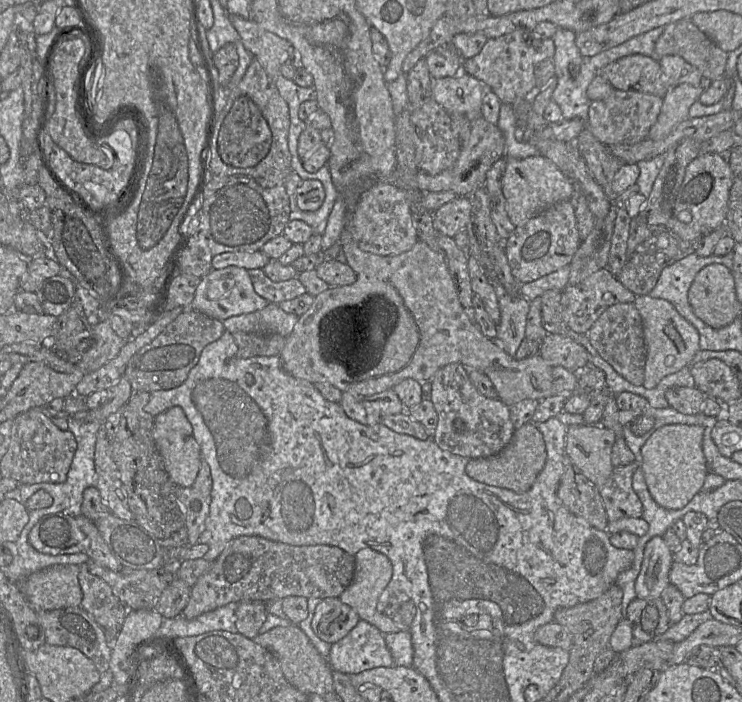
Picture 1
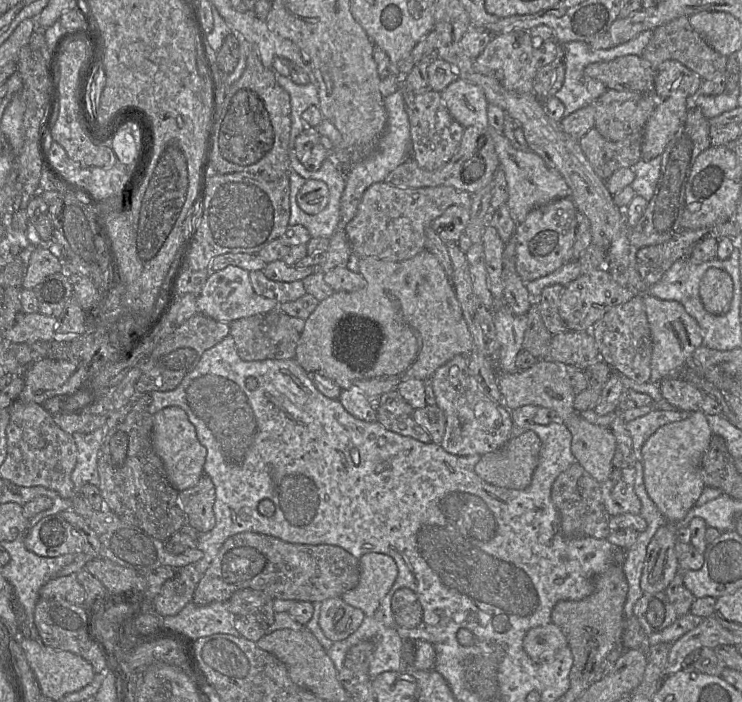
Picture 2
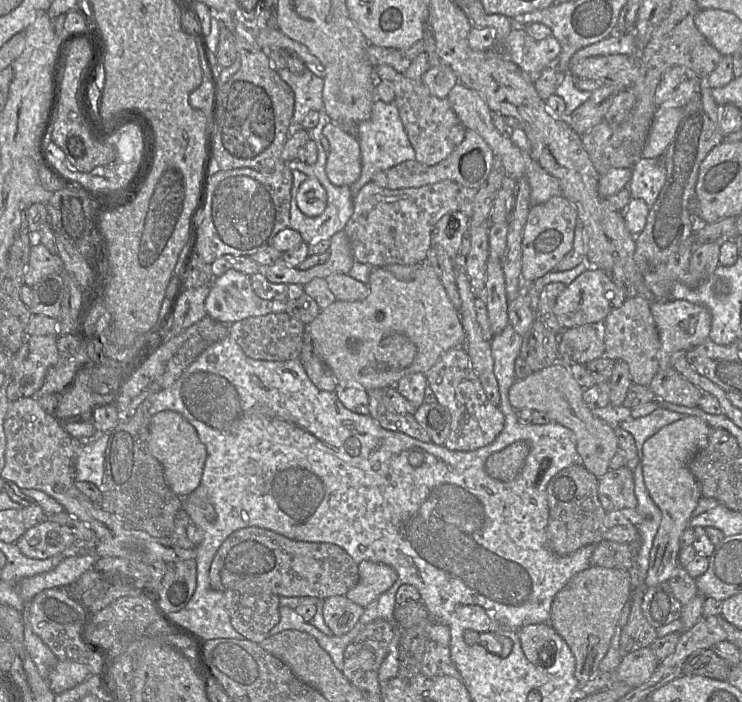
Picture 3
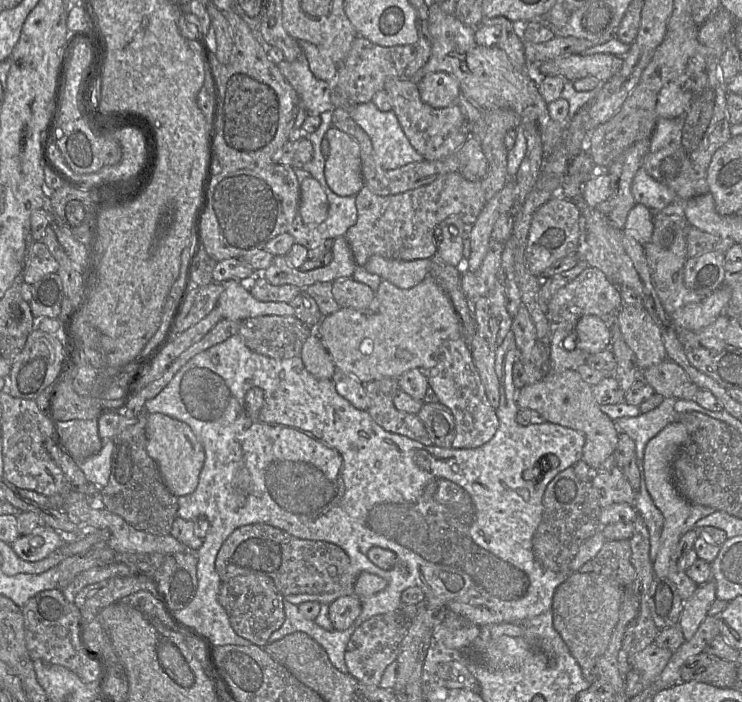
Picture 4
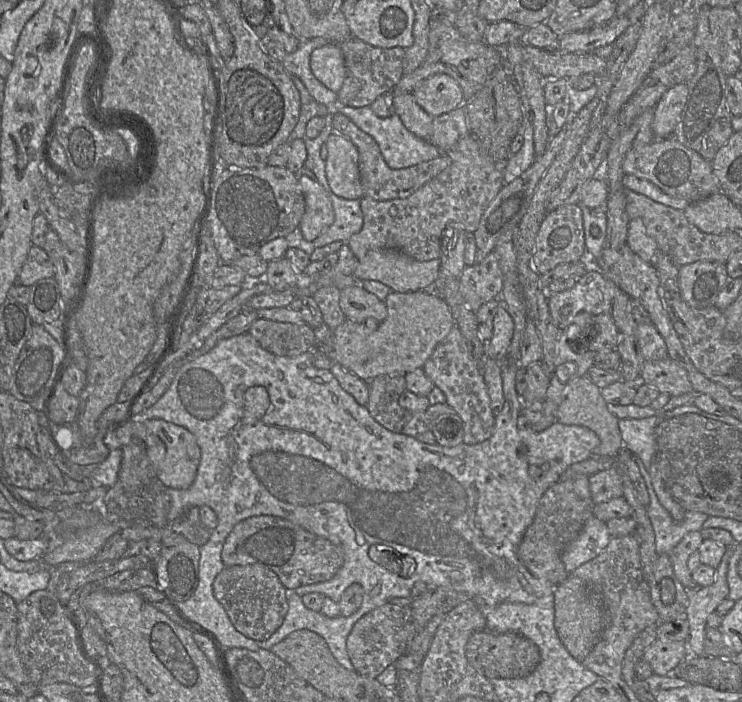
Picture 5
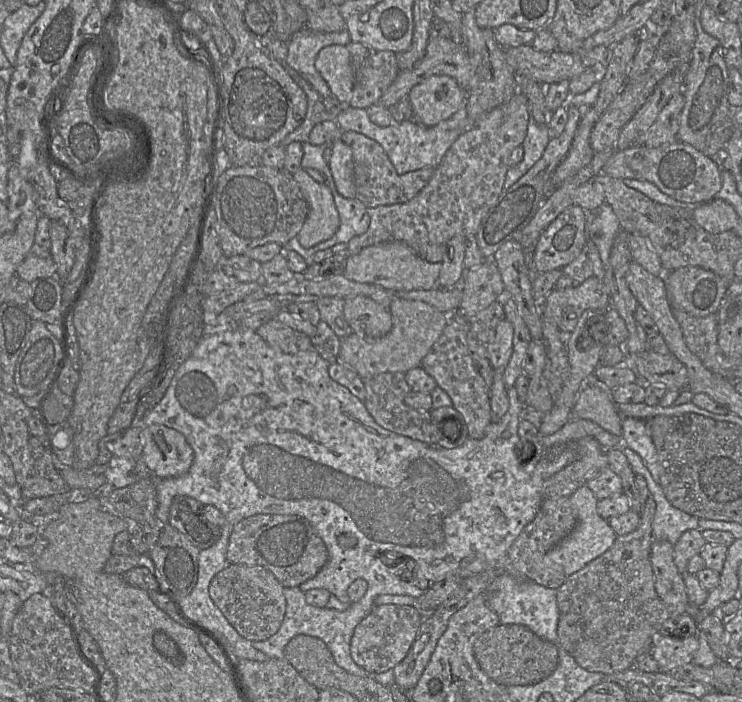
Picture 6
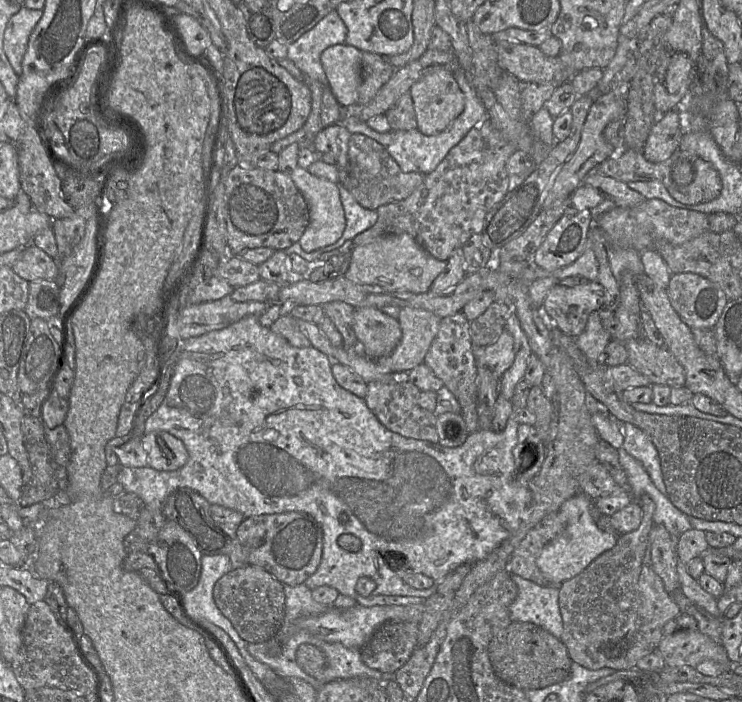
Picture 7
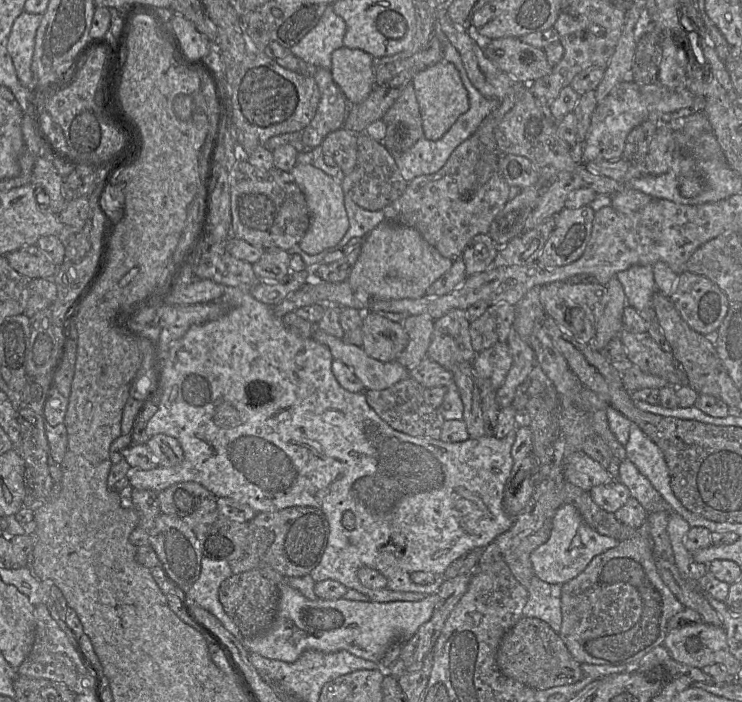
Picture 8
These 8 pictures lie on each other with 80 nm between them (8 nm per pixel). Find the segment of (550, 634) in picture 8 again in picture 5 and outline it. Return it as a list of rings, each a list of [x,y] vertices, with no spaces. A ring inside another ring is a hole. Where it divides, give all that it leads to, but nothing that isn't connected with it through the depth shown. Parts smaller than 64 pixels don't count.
[[[512,632],[474,633],[465,647],[465,655],[473,668],[487,679],[523,678],[529,676],[541,661],[539,647],[528,638]]]

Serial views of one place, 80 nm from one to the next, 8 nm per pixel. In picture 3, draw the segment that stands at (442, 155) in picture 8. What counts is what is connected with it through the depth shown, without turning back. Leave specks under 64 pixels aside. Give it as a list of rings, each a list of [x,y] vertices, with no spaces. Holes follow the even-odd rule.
[[[375,100],[369,119],[356,126],[356,138],[361,150],[362,169],[358,180],[349,186],[353,199],[364,185],[372,182],[375,173],[390,169],[404,161],[415,160],[415,151],[401,121],[395,100],[391,103]]]

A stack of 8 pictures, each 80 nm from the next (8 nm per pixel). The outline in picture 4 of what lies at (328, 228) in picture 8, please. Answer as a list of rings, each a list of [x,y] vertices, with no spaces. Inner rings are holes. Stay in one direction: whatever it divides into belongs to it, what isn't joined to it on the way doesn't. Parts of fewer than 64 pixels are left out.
[[[313,177],[300,183],[299,214],[309,227],[322,223],[328,216],[329,203],[320,183]]]

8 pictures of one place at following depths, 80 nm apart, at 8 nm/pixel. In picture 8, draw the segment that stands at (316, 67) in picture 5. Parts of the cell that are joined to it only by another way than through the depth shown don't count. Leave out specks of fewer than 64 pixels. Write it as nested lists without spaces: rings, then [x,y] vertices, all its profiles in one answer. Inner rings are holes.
[[[341,47],[331,55],[331,75],[351,105],[364,101],[375,85],[373,57],[360,49]]]

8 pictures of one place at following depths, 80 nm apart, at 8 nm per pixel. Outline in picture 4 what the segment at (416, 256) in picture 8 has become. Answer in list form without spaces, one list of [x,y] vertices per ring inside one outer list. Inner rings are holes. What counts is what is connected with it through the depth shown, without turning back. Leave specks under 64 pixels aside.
[[[373,255],[363,266],[398,288],[410,289],[430,275],[431,259],[403,261]]]

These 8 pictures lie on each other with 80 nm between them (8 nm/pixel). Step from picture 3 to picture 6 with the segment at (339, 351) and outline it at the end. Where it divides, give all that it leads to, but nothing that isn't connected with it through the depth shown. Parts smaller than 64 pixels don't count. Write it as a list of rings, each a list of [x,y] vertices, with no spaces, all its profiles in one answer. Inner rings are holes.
[[[394,296],[389,305],[393,326],[391,331],[381,338],[368,338],[352,333],[341,339],[339,360],[354,370],[363,380],[385,372],[403,372],[419,367],[423,358],[441,336],[446,327],[449,314],[433,306],[416,300],[407,300]]]

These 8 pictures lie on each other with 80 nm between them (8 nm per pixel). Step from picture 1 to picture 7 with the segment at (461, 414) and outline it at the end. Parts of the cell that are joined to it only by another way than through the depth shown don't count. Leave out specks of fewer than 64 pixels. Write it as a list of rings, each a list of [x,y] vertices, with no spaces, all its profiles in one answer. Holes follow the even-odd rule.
[[[462,312],[446,316],[440,320],[439,329],[429,350],[426,353],[424,364],[443,381],[443,386],[456,397],[461,408],[478,399],[476,384],[476,348],[470,338],[470,321]]]

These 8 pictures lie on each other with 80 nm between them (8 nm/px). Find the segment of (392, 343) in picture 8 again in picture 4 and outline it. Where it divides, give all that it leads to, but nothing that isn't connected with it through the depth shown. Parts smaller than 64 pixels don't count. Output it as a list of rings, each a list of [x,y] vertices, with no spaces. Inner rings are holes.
[[[353,278],[338,279],[332,282],[332,294],[340,308],[353,308],[366,315],[377,313],[375,292],[366,284]]]

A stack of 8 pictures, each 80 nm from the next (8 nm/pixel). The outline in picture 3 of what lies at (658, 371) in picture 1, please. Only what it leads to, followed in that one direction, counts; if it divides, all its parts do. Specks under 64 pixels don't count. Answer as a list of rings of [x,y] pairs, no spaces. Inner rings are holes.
[[[682,299],[654,300],[650,303],[650,311],[660,339],[660,350],[658,352],[659,370],[671,367],[671,358],[674,353],[686,352],[702,343],[709,336],[712,316],[706,306]]]

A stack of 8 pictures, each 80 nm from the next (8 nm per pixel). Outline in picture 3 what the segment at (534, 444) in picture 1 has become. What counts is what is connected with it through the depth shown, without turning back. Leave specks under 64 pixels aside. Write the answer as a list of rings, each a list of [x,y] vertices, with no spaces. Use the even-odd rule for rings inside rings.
[[[517,441],[506,448],[492,453],[486,460],[485,471],[497,480],[508,482],[515,479],[522,471],[530,453],[526,441]]]

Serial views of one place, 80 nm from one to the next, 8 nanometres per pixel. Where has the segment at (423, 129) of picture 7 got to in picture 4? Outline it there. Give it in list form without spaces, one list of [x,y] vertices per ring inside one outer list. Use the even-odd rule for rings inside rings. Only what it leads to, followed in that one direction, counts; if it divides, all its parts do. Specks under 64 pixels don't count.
[[[446,72],[426,75],[418,83],[418,89],[422,101],[433,108],[452,106],[461,94],[457,79]]]

